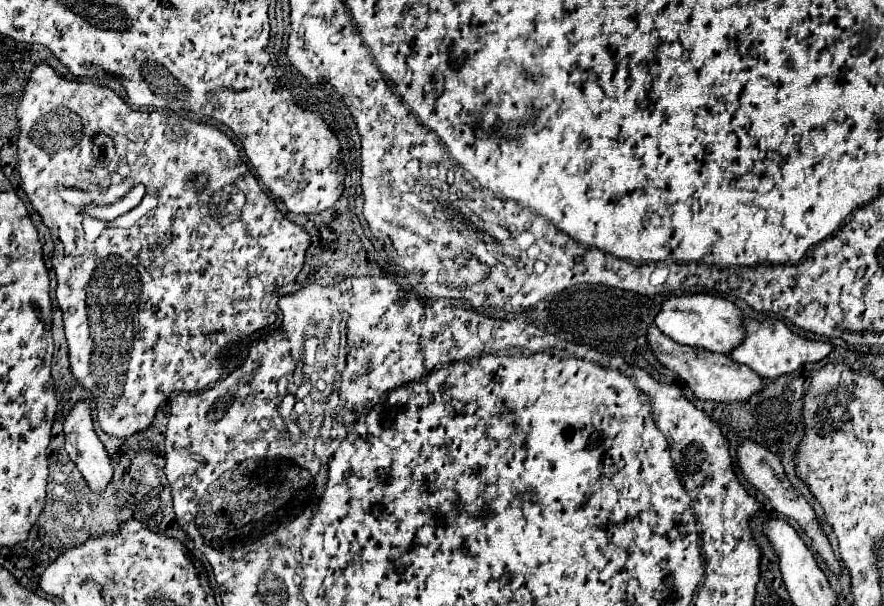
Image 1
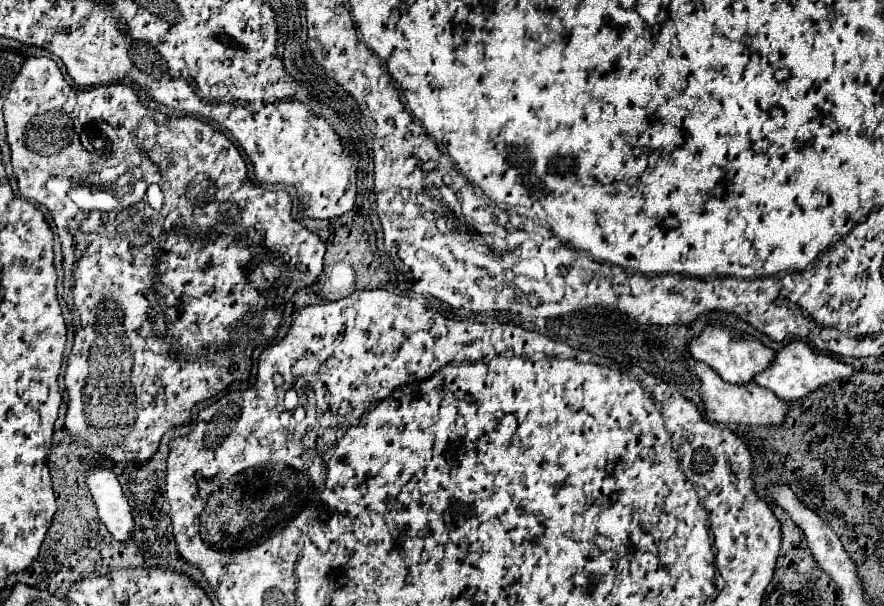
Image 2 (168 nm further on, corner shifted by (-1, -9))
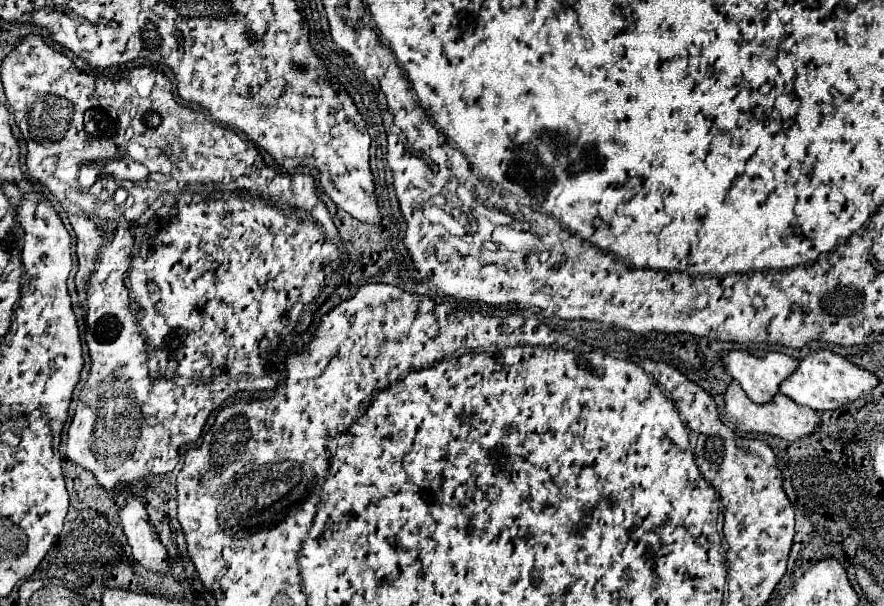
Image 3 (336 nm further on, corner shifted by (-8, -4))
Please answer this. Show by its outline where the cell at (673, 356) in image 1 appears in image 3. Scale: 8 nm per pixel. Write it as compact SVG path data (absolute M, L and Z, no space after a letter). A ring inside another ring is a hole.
M731 382L725 390L725 418L741 432L759 432L759 434L773 434L785 440L797 440L805 434L811 434L811 430L817 430L819 426L819 414L807 406L795 404L791 398L785 398L783 394L775 394L765 404L755 404L743 390L737 386L737 382Z

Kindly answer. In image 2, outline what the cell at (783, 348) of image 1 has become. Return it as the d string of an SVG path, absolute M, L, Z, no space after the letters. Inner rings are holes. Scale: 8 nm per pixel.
M792 341L788 347L784 347L780 353L776 353L774 363L766 371L762 371L754 381L760 387L770 389L782 401L798 401L798 399L804 399L806 395L810 395L812 391L816 391L818 387L824 387L832 381L848 379L852 373L854 373L854 367L840 363L830 355L816 353L802 341Z

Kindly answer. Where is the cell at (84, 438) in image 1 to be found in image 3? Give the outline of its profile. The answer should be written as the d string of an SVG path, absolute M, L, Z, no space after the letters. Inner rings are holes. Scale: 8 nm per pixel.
M127 496L125 504L119 510L119 518L133 550L133 558L153 572L167 570L167 548L159 542L145 506L135 496Z

